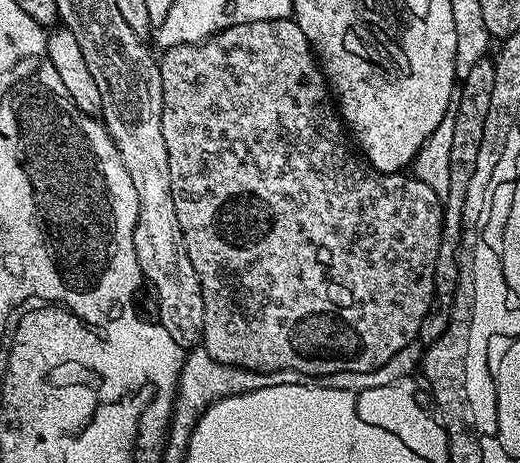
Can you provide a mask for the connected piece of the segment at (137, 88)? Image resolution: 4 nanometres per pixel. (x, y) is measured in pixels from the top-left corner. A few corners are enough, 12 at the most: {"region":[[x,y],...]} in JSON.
{"region":[[124,18],[82,42],[102,118],[138,193],[134,243],[183,348],[202,285],[170,191],[162,71]]}

